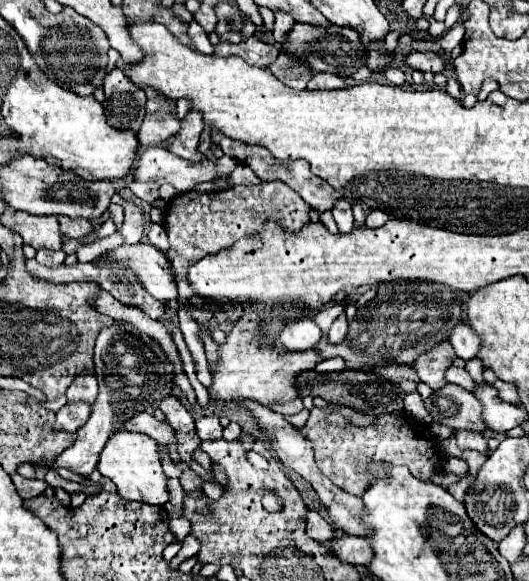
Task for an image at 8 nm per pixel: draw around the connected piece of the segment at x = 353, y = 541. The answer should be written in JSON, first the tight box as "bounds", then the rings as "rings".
{"bounds":[329,535,373,565],"rings":[[[341,535],[331,541],[329,547],[341,561],[351,565],[369,565],[369,559],[373,559],[373,549],[369,549],[369,543],[363,537]]]}

